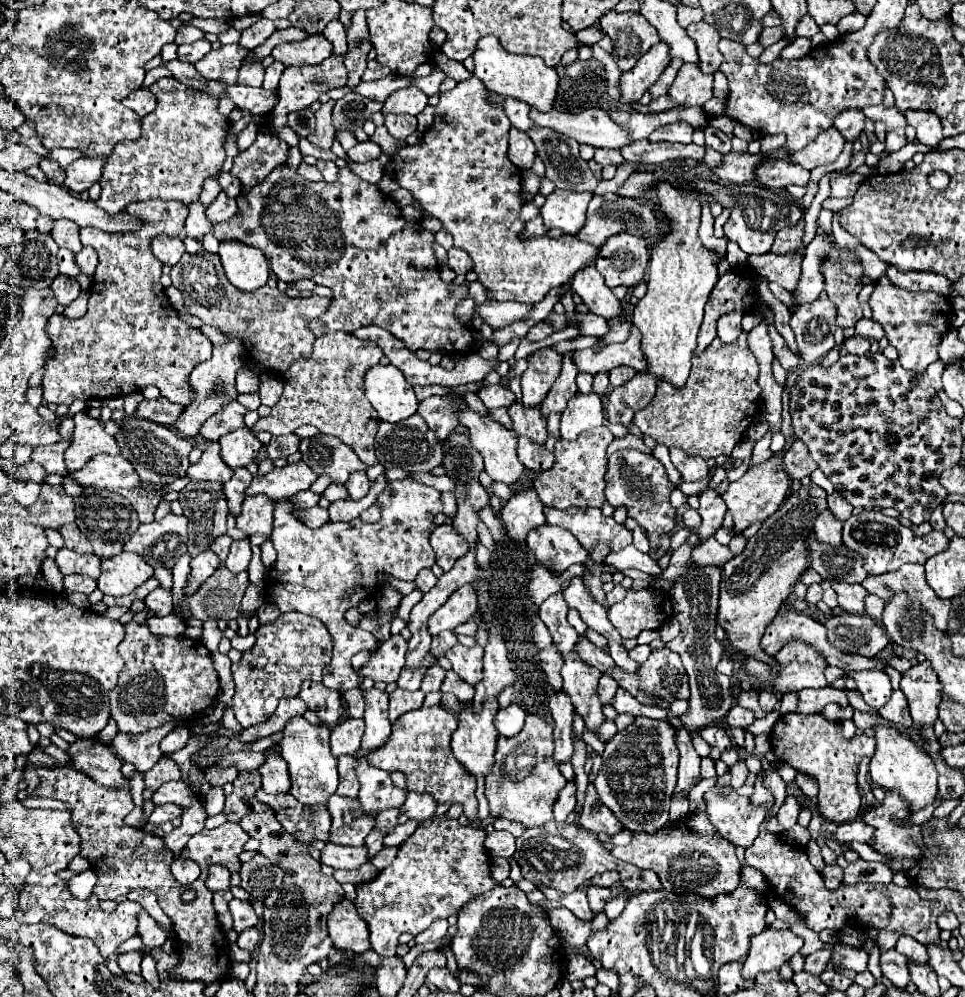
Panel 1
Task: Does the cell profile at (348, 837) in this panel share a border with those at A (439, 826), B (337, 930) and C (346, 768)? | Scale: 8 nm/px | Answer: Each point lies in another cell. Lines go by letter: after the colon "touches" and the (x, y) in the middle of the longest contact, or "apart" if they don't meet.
A: apart
B: apart
C: touches (346, 796)

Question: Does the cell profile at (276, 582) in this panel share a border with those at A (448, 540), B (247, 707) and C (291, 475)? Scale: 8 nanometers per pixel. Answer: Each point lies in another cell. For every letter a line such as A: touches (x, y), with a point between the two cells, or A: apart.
A: touches (431, 546)
B: touches (328, 632)
C: touches (282, 498)

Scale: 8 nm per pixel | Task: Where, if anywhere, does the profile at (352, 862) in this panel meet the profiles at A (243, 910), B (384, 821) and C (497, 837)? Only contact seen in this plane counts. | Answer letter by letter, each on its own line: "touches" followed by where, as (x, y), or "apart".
A: apart
B: apart
C: apart

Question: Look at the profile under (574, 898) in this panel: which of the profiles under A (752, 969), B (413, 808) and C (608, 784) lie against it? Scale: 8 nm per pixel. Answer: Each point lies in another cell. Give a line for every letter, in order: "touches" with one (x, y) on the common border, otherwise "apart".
A: apart
B: apart
C: apart

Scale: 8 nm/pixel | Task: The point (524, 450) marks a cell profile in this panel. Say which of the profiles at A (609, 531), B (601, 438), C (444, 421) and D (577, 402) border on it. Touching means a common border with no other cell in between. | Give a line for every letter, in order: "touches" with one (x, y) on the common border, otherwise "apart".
A: apart
B: touches (551, 466)
C: apart
D: apart

